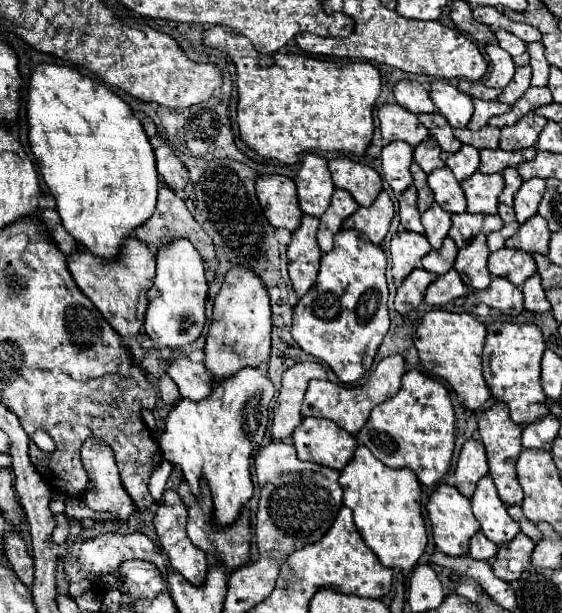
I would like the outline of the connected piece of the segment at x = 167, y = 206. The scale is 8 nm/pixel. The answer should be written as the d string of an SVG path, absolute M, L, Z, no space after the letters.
M161 182L161 186L159 186L159 198L157 198L157 208L155 208L153 218L149 218L143 226L135 228L135 236L137 236L139 240L143 240L149 248L157 248L157 244L159 244L161 240L165 240L165 238L187 238L187 240L191 240L191 242L195 244L195 248L199 250L199 254L201 254L201 258L205 260L207 268L209 268L211 272L217 270L217 256L215 256L215 248L213 248L211 238L207 238L207 234L203 232L203 228L195 222L195 218L193 218L191 212L187 210L185 202L183 202L181 198L177 198L175 192L173 192L169 186L163 186L163 182Z

